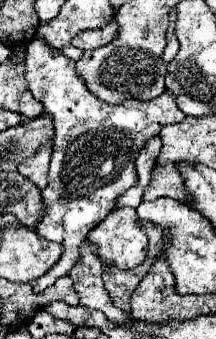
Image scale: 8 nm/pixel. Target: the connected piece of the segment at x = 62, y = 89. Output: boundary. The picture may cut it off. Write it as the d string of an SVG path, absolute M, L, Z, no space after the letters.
M34 38L26 46L26 80L36 100L44 104L46 114L54 120L54 150L48 174L48 186L42 192L46 212L36 232L46 238L60 242L64 254L46 276L32 282L34 292L42 292L52 286L60 276L66 276L78 262L80 244L92 228L96 228L108 212L114 208L114 200L136 184L134 160L142 146L160 134L162 126L180 122L184 112L176 106L172 92L150 102L126 100L116 106L108 106L88 92L80 76L74 72L74 60L54 52L40 38Z

